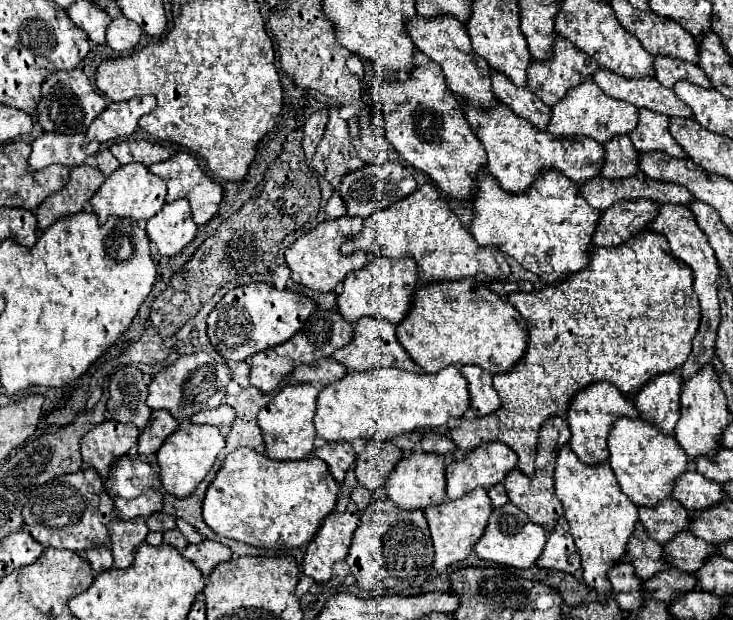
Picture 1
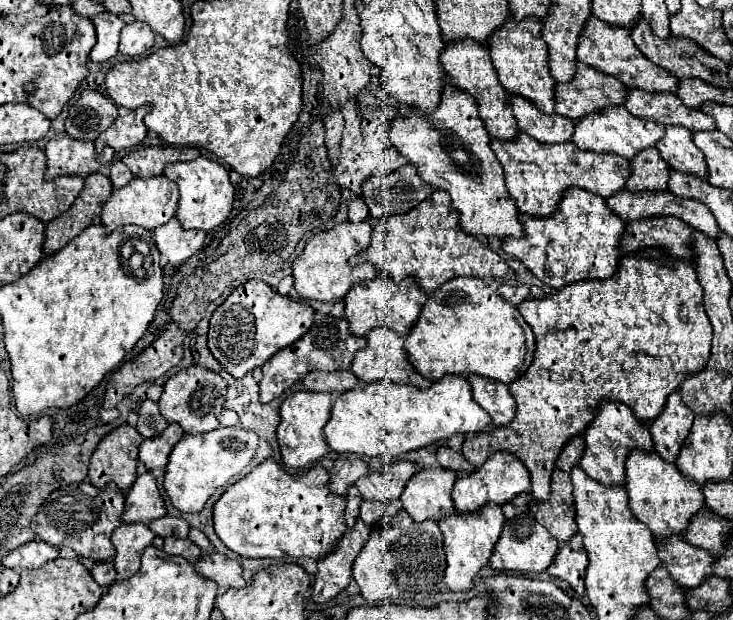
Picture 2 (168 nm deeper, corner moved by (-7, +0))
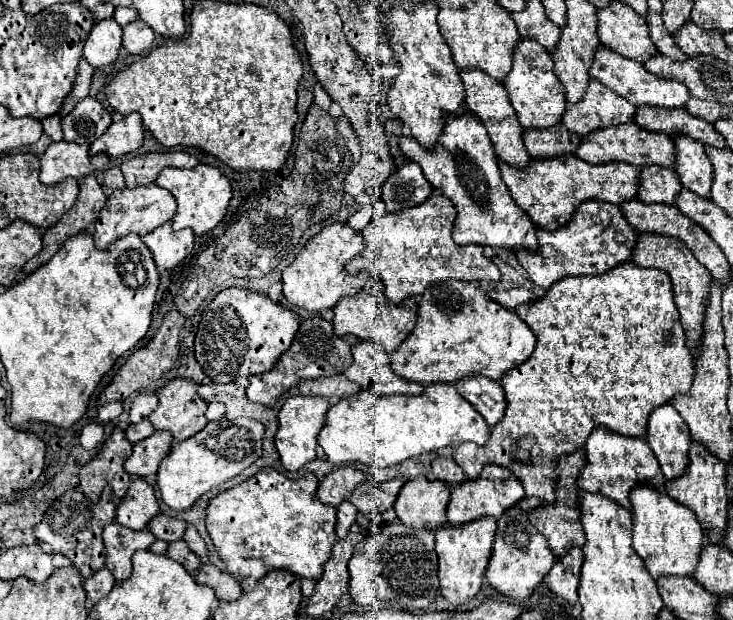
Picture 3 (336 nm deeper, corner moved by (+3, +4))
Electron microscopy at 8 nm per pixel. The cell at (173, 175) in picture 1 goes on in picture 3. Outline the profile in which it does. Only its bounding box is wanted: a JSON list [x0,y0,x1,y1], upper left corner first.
[157,164,231,236]

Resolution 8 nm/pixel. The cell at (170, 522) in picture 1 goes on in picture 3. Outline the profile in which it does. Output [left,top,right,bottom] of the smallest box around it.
[147,514,187,542]

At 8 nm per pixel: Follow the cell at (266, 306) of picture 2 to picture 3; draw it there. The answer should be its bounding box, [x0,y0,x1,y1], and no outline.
[195,286,299,384]

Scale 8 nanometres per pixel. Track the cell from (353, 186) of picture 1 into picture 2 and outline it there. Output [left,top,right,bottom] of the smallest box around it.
[361,164,433,220]

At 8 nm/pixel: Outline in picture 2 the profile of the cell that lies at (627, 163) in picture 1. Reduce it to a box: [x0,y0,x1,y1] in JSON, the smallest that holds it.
[625,148,669,190]

